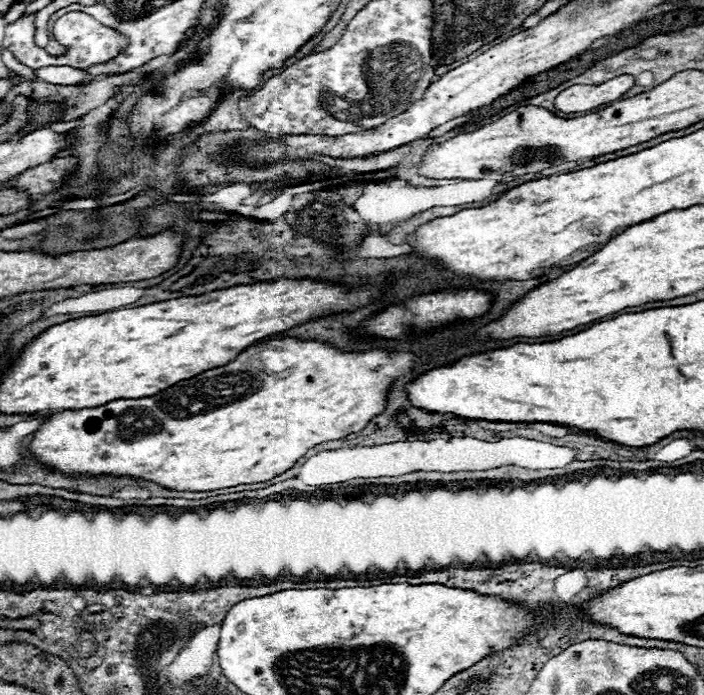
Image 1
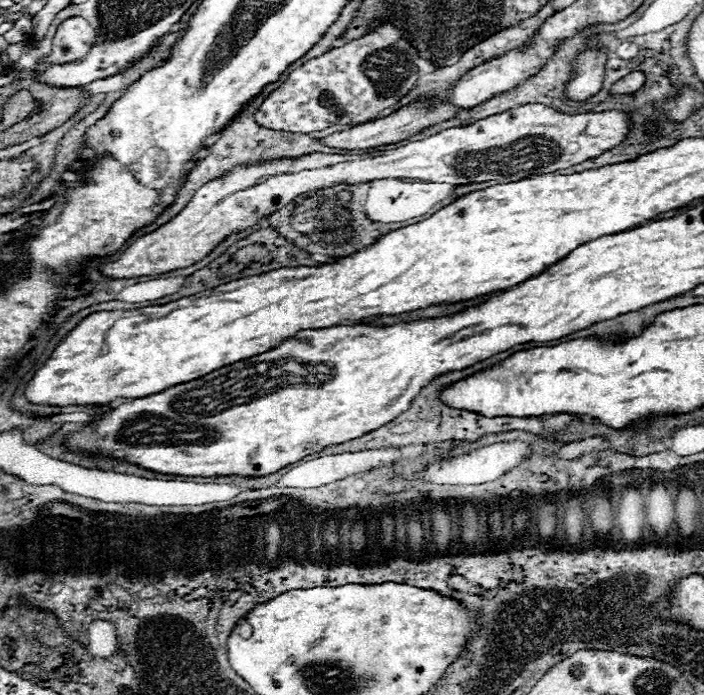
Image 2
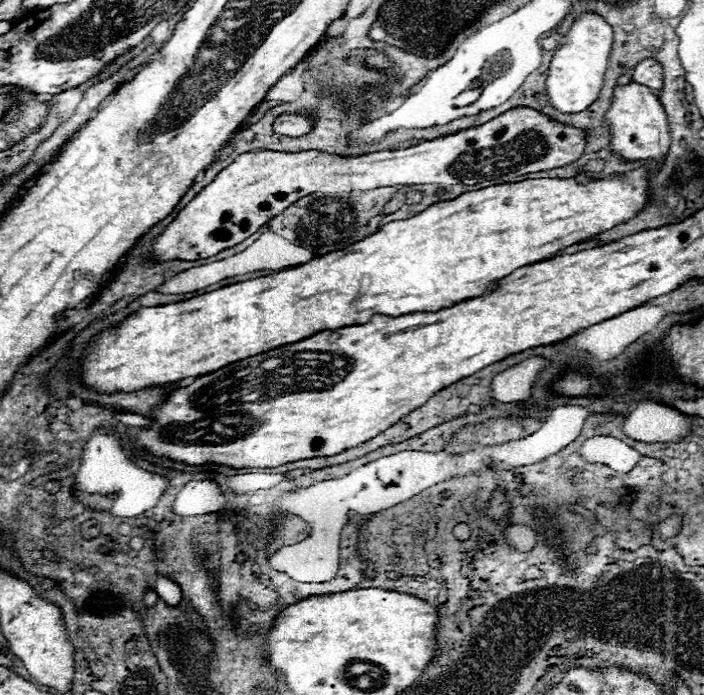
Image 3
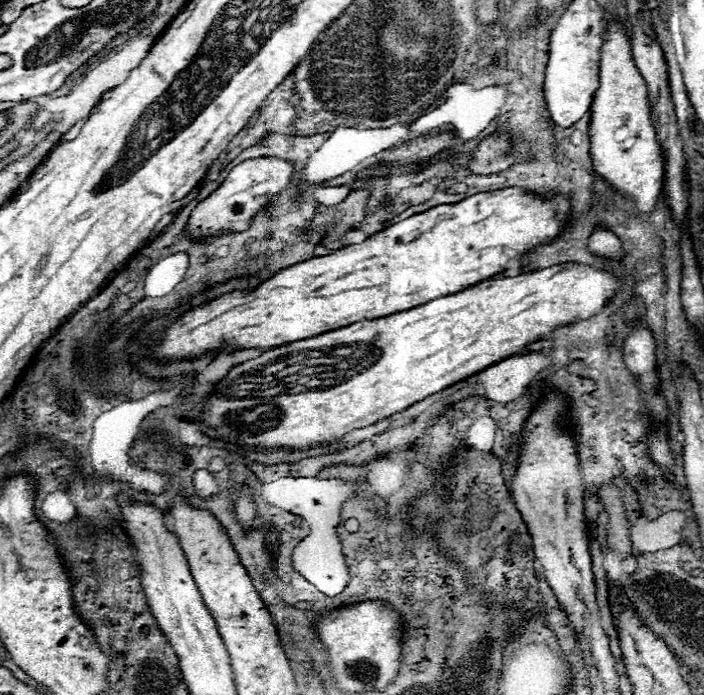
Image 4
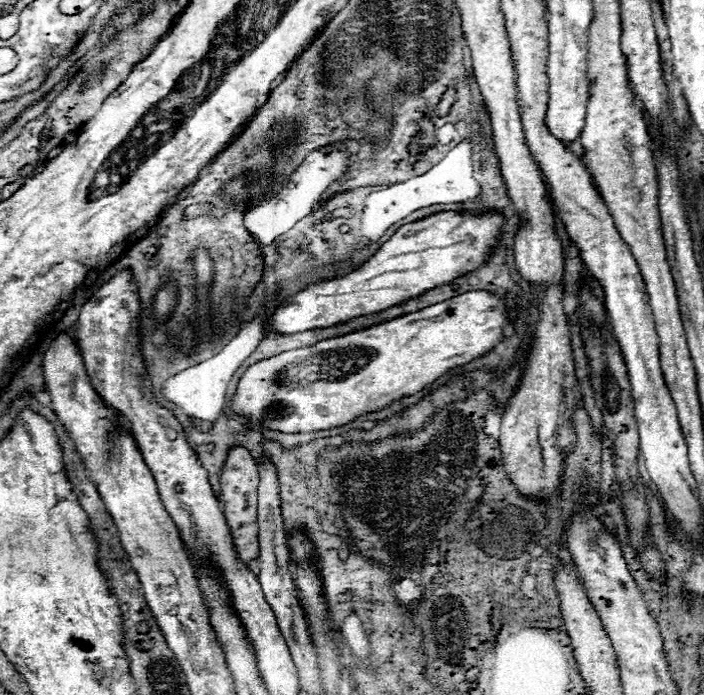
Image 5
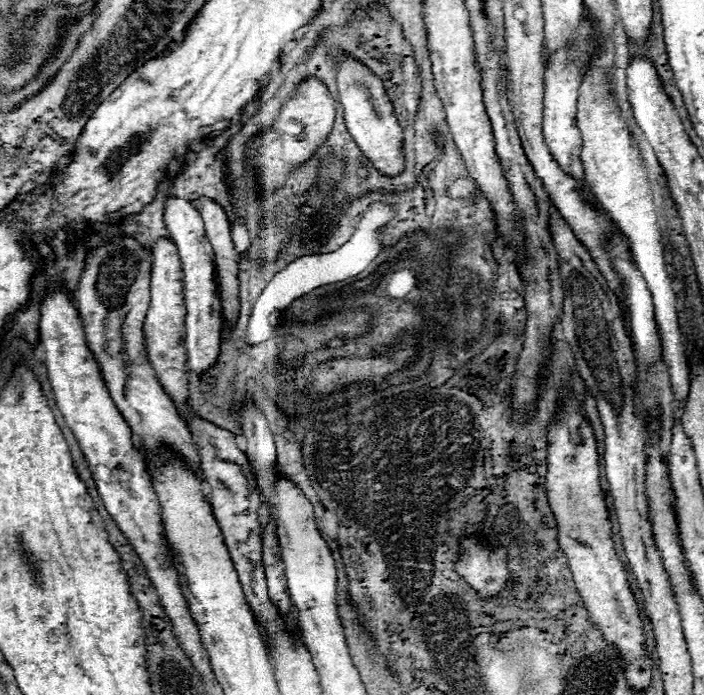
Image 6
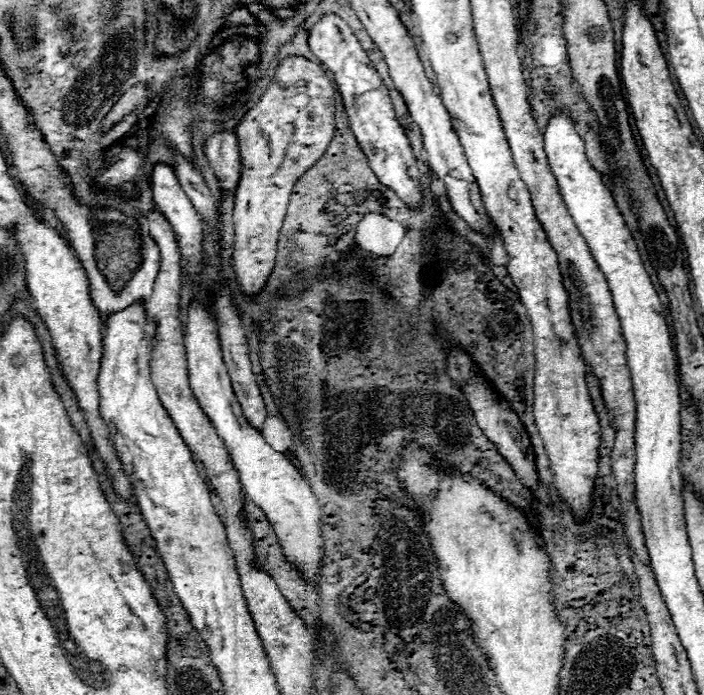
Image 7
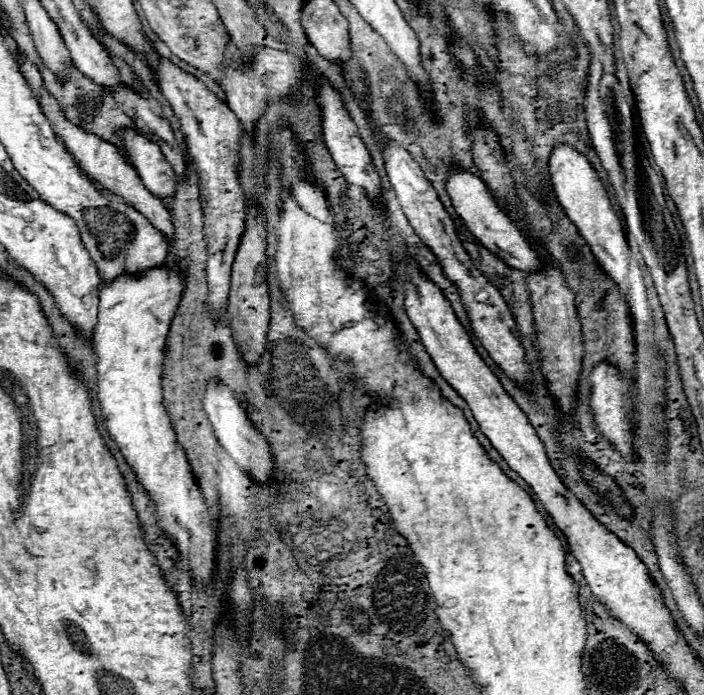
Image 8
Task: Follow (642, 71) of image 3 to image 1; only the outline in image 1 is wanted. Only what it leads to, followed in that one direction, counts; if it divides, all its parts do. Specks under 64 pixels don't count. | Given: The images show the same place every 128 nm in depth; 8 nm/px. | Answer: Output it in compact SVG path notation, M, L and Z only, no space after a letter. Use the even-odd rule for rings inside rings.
M618 76L612 78L600 86L584 86L576 84L570 86L568 90L560 92L554 100L554 106L560 112L566 114L576 114L576 112L588 112L594 108L600 108L602 104L618 100L622 94L626 94L634 86L632 76Z

